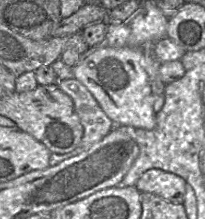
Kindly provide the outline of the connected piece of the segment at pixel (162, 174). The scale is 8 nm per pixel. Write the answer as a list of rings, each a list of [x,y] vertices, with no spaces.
[[[154,168],[144,172],[135,187],[141,193],[149,192],[167,201],[182,203],[186,182],[178,175]]]

